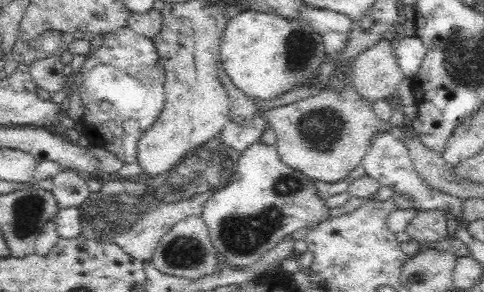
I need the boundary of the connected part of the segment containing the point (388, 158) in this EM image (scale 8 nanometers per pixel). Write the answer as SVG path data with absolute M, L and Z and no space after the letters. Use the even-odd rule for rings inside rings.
M391 131L377 132L377 134L371 136L367 152L365 152L365 156L363 156L360 164L365 169L365 174L374 181L379 182L379 186L393 188L395 194L411 200L413 208L423 211L451 210L455 219L460 216L463 201L457 197L439 193L429 186L423 178L414 171L415 167L412 163L409 149L404 145L402 139Z

